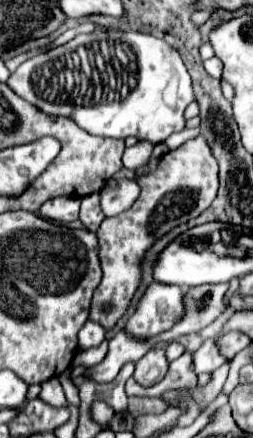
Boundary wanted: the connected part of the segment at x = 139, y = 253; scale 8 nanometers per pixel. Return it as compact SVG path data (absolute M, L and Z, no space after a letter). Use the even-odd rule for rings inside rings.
M204 136L188 140L176 150L164 154L158 168L150 174L136 176L142 192L130 210L114 218L106 218L100 224L96 236L100 242L100 262L102 262L102 282L94 292L90 320L98 322L106 330L112 330L116 322L128 312L128 306L142 280L142 260L156 240L166 236L172 228L198 218L208 210L218 196L218 162ZM110 308L110 312L106 312Z

